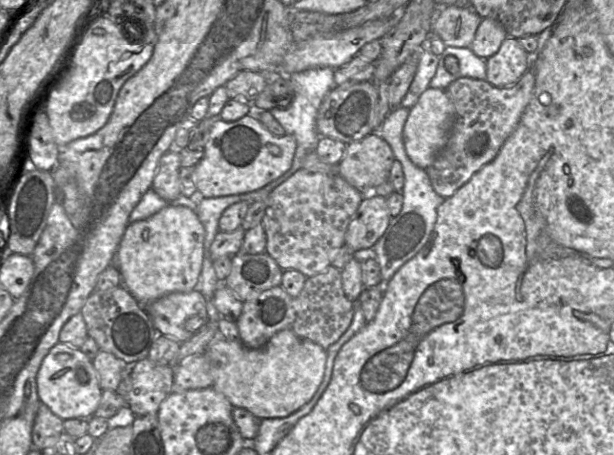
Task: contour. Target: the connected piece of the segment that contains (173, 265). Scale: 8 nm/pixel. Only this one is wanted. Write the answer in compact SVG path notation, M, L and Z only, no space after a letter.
M168 205L152 216L129 223L120 242L115 265L125 288L143 306L174 292L188 293L199 287L204 258L205 229L196 213L187 206Z

